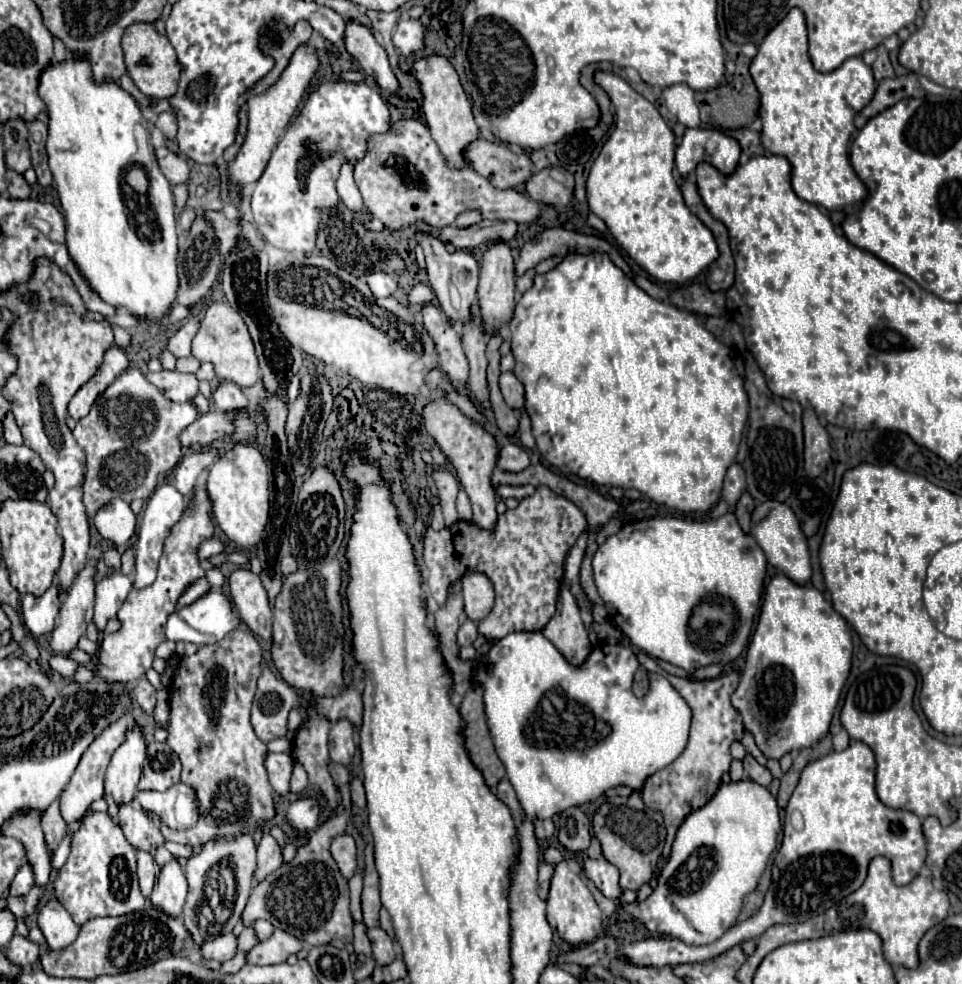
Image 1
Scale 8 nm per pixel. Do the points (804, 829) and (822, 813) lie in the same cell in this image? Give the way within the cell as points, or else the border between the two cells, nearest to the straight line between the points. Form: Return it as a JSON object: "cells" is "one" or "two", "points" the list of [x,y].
{"cells":"one","points":[[815,824]]}

